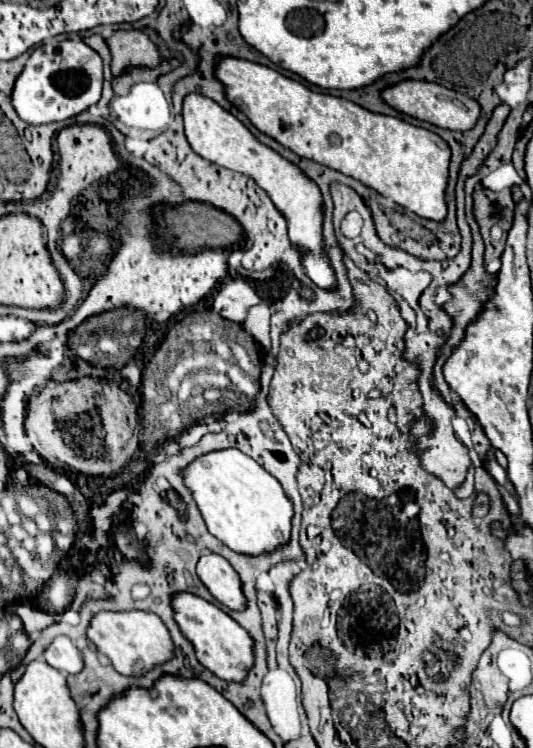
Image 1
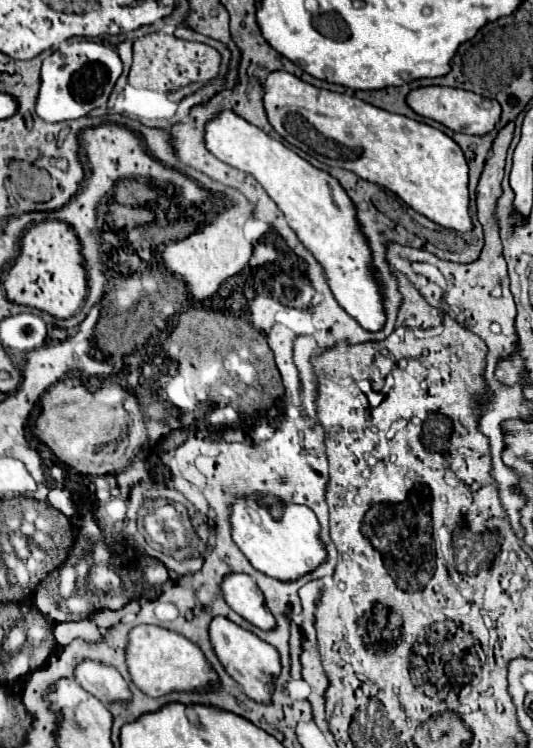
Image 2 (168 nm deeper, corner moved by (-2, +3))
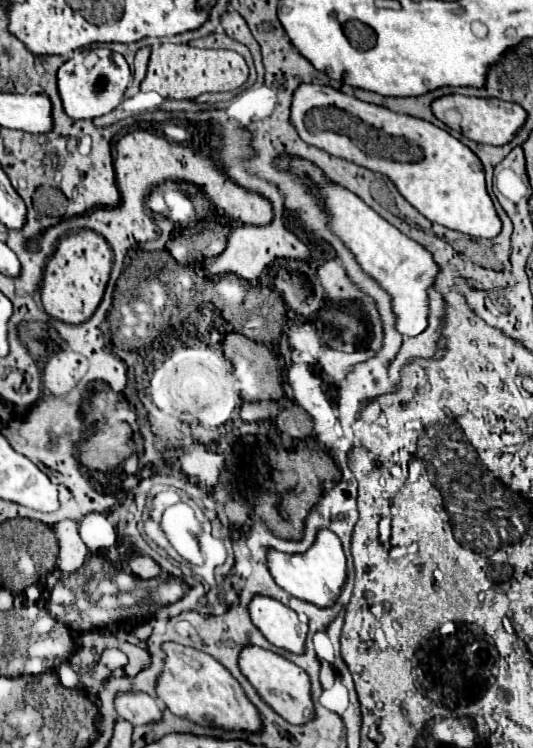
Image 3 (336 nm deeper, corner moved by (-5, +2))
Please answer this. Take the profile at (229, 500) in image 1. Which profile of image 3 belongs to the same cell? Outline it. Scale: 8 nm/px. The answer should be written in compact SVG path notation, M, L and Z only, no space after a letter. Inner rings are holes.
M320 528L316 532L314 544L302 554L288 554L288 552L268 548L266 566L270 570L270 576L280 588L316 606L330 606L336 600L340 586L344 584L344 578L346 578L346 558L342 552L340 538L332 534L328 528Z

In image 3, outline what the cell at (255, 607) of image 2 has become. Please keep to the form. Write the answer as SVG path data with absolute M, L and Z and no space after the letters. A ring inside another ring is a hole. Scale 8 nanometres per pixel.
M254 594L248 602L248 614L270 644L298 654L304 652L308 624L300 622L294 610L270 596Z

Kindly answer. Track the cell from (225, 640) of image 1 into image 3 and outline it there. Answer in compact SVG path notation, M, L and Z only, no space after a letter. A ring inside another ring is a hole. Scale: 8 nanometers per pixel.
M244 646L240 650L238 666L242 674L248 678L248 682L256 688L260 698L268 702L268 706L280 714L290 724L304 724L314 716L312 700L310 700L310 680L302 668L298 668L294 662L286 660L280 654L274 654L270 650L264 650L260 646Z

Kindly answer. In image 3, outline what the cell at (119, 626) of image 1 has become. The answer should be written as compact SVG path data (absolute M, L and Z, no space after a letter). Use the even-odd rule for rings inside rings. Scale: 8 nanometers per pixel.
M164 642L162 652L166 656L164 670L156 680L156 694L172 714L228 730L260 730L258 710L216 658L176 642Z

